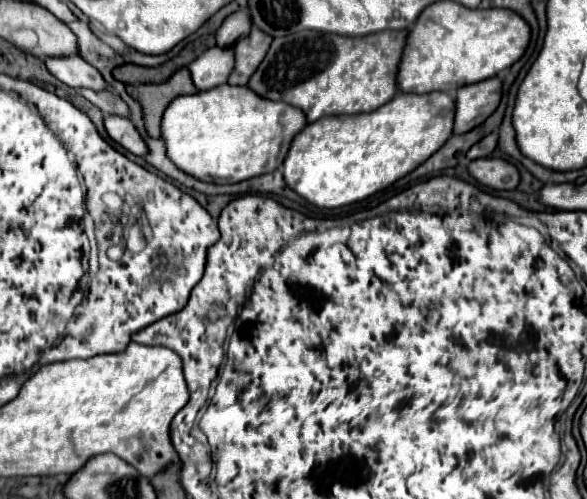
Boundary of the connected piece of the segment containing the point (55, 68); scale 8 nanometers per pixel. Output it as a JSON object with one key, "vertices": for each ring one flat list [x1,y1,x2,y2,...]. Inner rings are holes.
{"vertices":[[67,55,67,57,43,57,43,63,51,75,55,75,65,85,79,89,79,87,91,87,91,89,103,89,107,87,105,79,85,63,79,55]]}

